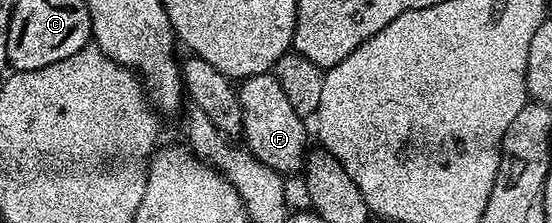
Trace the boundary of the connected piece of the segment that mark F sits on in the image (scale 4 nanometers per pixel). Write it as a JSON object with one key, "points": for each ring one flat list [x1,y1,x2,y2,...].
{"points":[[273,73,253,74,236,87,238,102,244,118,242,120,243,142,250,153,277,174,288,176,292,170,300,171,307,157,305,141,309,134,305,131,306,119,301,118,291,108,291,103,283,92,283,87]]}

